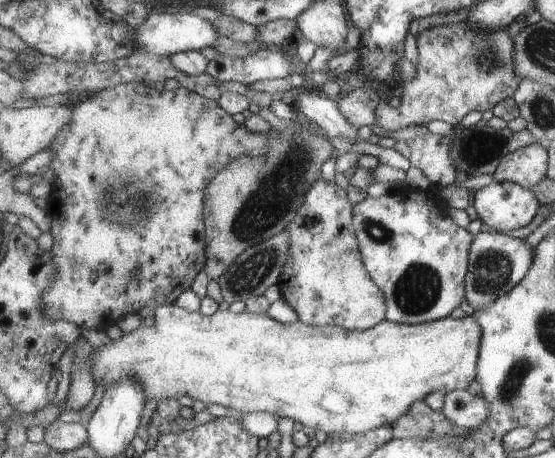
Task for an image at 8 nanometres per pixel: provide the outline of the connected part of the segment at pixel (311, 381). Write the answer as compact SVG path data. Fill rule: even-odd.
M165 304L154 310L154 324L152 327L137 328L132 332L123 334L117 341L109 340L100 350L96 349L96 354L90 361L94 364L96 384L102 382L101 384L105 385L105 390L108 389L109 385L118 383L124 376L132 376L144 384L148 398L158 400L157 402L177 399L179 396L188 396L192 400L201 401L203 404L215 403L226 407L227 410L235 410L235 412L245 415L250 413L276 413L281 417L291 418L295 423L312 427L315 430L323 430L327 435L335 432L366 434L368 431L384 425L394 426L395 422L400 417L403 417L403 414L406 414L414 403L423 400L427 394L431 394L435 390L445 390L451 393L452 391L469 388L471 382L478 378L483 334L482 324L469 312L466 318L457 320L446 317L439 321L419 325L399 325L384 321L367 331L353 331L330 325L309 325L302 321L296 324L282 324L268 315L257 315L246 310L240 314L233 314L231 310L226 309L225 305L216 314L203 315L201 311L190 312L177 304Z

